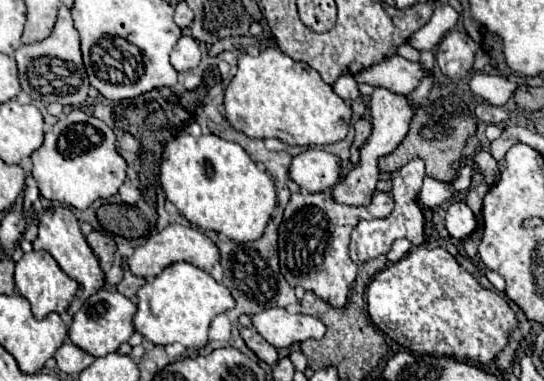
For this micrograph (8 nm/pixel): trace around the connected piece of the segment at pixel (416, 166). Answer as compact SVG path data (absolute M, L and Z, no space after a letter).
M420 158L410 160L406 166L402 166L392 180L392 196L394 196L394 210L386 218L376 218L376 220L364 220L360 224L360 238L364 244L364 250L370 250L372 254L388 254L390 246L398 238L406 238L410 242L422 242L422 226L424 226L424 216L422 210L416 202L416 196L422 188L422 178L424 178L424 162Z

